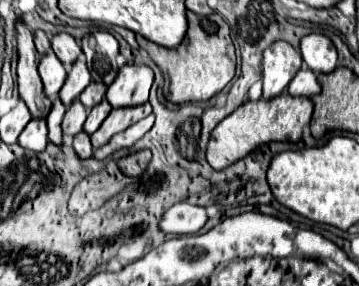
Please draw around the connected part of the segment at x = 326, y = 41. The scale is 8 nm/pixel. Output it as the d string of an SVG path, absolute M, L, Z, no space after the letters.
M308 34L300 40L300 52L304 62L316 74L328 74L338 66L338 54L330 38L324 34Z

